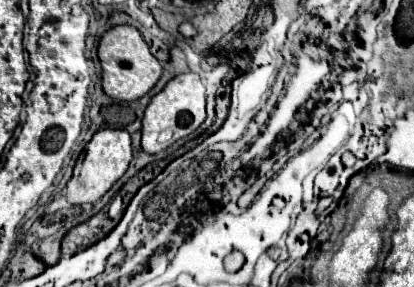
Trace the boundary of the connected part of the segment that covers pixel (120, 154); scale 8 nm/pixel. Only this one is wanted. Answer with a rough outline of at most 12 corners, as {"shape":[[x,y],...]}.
{"shape":[[100,129],[66,185],[70,205],[100,201],[128,171],[130,135]]}

